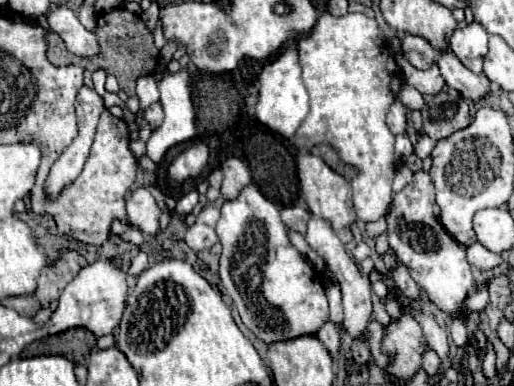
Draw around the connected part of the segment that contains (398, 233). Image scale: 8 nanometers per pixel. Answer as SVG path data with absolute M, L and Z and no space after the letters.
M415 172L413 180L393 196L391 214L387 216L389 246L395 250L397 260L405 264L411 278L427 292L429 300L451 318L465 316L465 300L475 286L471 266L465 258L465 246L459 244L433 216L435 190L427 172Z

